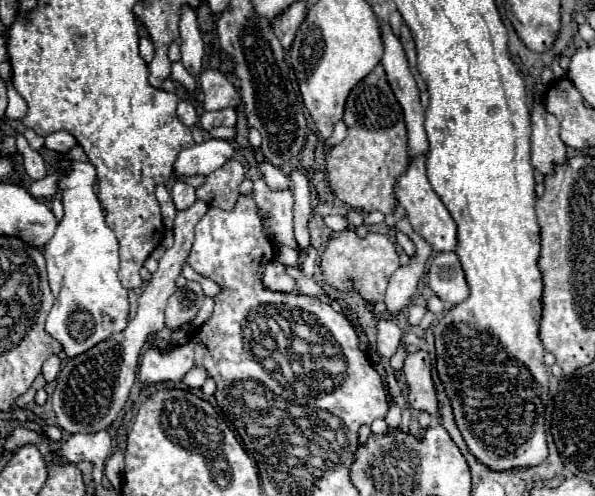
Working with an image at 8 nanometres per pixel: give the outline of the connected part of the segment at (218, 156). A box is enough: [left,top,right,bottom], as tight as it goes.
[174,139,234,175]

